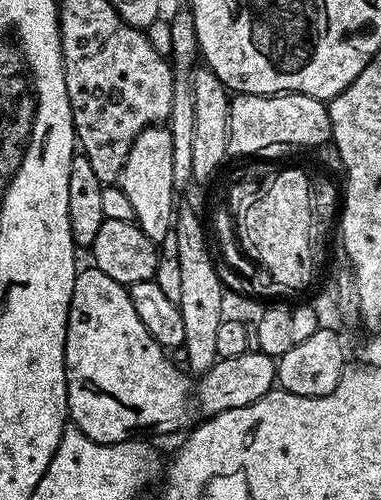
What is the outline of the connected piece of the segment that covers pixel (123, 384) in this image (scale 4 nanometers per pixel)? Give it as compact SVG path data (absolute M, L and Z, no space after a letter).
M88 266L84 272L83 269L76 271L65 342L67 411L74 427L80 428L89 439L99 444L116 444L142 433L139 432L142 428L175 432L178 428L194 425L197 417L191 413L192 377L167 356L170 355L160 346L158 339L145 330L145 322L137 318L131 293L124 285L94 266Z

